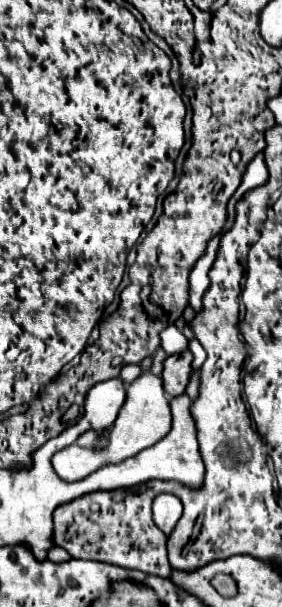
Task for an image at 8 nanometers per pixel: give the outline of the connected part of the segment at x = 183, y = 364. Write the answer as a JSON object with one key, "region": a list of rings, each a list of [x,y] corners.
{"region":[[[182,352],[166,358],[162,380],[164,380],[164,390],[168,392],[170,398],[184,394],[192,374],[192,360],[194,360],[192,352]]]}

